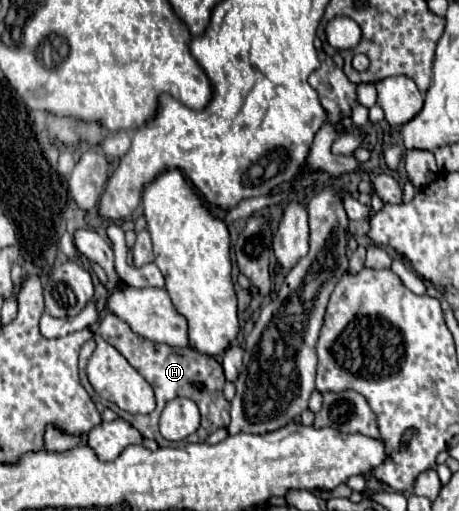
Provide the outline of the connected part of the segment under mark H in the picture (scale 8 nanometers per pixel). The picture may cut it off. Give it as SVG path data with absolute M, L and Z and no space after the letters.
M107 313L105 317L101 317L99 327L97 327L97 335L103 337L107 343L111 343L115 349L119 349L119 353L147 379L147 383L149 383L149 385L153 387L153 391L155 391L157 407L155 407L155 411L149 413L149 415L131 415L131 413L125 413L125 411L117 409L113 403L101 399L101 397L93 391L93 387L91 387L89 381L87 381L87 373L85 373L85 365L87 365L91 353L93 353L93 349L95 349L95 341L93 341L93 339L87 341L87 343L81 347L81 353L79 353L79 375L81 375L81 381L83 381L87 393L91 395L93 401L99 401L99 403L103 403L105 407L111 407L119 417L123 417L123 419L127 419L129 423L133 423L133 427L137 427L143 437L155 439L155 441L159 443L159 447L177 445L177 443L171 443L171 441L163 439L163 435L159 433L159 427L157 427L161 409L163 409L171 399L175 399L175 397L193 399L193 401L197 403L199 411L201 411L201 427L199 427L193 435L189 435L189 437L185 439L185 443L201 443L201 441L205 441L215 429L229 425L229 401L227 401L225 395L223 395L225 375L223 375L223 367L221 367L221 363L219 363L217 359L207 357L207 355L201 355L201 353L197 353L197 351L193 351L193 349L189 349L189 347L179 349L179 347L169 347L169 345L165 345L165 343L153 343L153 341L149 341L149 339L143 339L143 337L135 335L135 333L131 331L131 327L129 327L125 321L117 319L113 313Z

